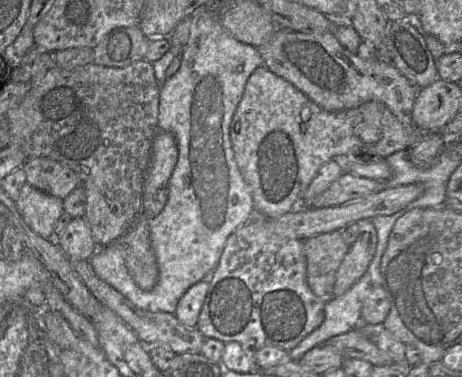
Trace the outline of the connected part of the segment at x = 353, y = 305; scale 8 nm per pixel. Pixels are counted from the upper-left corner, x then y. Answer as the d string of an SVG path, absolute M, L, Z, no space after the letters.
M365 273L348 291L333 297L325 304L322 324L289 351L294 361L299 361L308 351L327 340L344 334L362 323L363 303L373 287L369 273Z

